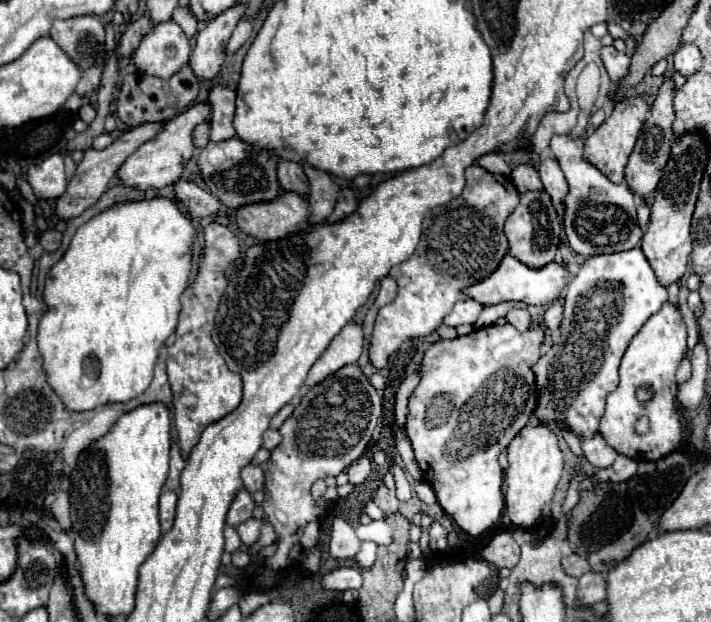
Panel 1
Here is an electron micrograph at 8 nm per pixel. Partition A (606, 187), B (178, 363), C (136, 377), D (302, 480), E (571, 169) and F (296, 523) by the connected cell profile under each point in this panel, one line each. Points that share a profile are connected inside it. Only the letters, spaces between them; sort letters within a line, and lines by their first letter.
A E
B
C
D F

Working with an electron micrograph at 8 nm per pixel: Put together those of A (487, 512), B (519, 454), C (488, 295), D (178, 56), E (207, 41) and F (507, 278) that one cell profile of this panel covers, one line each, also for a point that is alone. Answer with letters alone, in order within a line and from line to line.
A
B
C F
D
E

